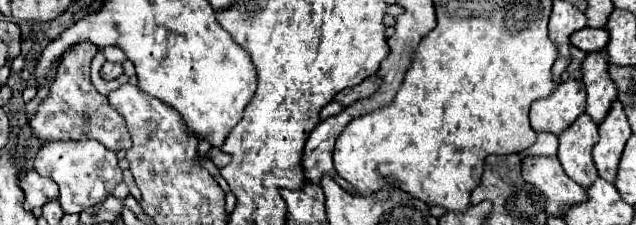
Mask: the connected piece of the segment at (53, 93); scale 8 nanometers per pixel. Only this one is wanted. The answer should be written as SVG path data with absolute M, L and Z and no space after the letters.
M90 42L77 43L63 59L61 65L57 69L57 77L55 83L49 91L49 95L39 103L37 113L29 119L29 127L33 131L33 135L41 141L41 145L51 143L51 141L71 141L71 139L95 139L101 141L105 147L109 147L111 151L121 151L121 149L129 149L131 147L131 137L125 125L123 115L119 115L113 107L109 107L109 101L105 95L99 95L95 91L95 87L91 85L89 79L89 67L91 67L91 59L95 57L97 47Z

